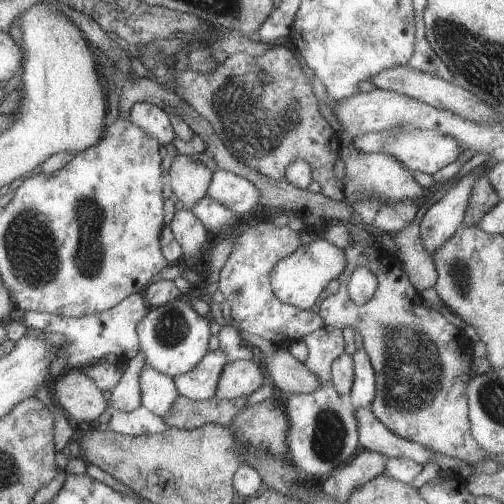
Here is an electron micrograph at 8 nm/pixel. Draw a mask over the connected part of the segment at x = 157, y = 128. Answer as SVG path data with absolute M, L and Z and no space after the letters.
M136 103L129 114L129 120L164 144L170 144L174 140L174 125L170 124L168 114L159 106Z

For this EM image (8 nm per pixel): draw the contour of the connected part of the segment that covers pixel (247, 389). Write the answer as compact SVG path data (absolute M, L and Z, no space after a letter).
M252 360L229 362L221 374L215 396L228 400L250 396L263 386L266 378L263 366Z

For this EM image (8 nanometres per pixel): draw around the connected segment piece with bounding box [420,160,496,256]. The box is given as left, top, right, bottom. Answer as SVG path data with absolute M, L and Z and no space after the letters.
M489 160L456 181L447 192L426 210L420 222L420 236L431 256L463 224L476 180L496 164Z

